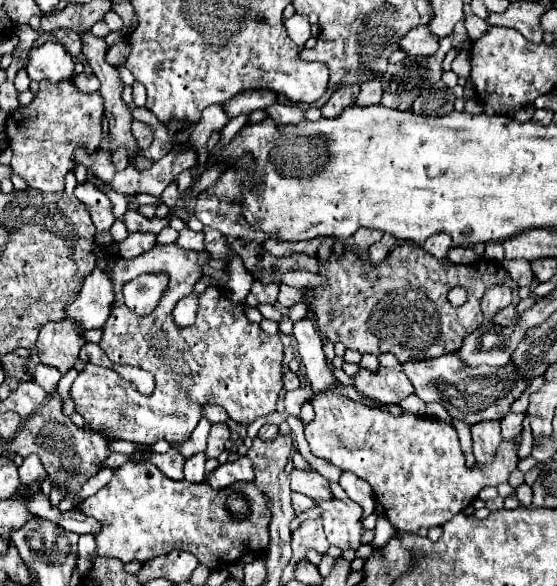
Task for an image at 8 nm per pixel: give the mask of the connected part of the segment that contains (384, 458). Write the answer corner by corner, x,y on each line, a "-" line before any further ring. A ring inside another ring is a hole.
295,321
293,337
305,367
305,377
317,393
311,399
315,419
305,427
305,439
311,453
343,471
353,471
359,479
367,481
395,531
417,533
421,527
429,529
447,523
449,517
471,505
483,487
505,483
509,473
517,467
515,439
501,441
499,457
491,463
475,463
475,467
469,469
453,425
409,411
403,411
401,417
393,417
389,411
371,409
339,395
333,391
335,379
325,363
323,343
315,321

